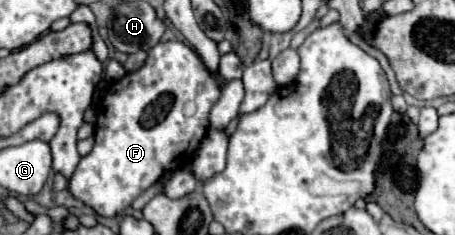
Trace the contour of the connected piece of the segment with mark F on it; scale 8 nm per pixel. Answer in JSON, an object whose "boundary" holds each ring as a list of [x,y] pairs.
{"boundary":[[[171,40],[157,44],[147,52],[145,64],[109,86],[109,92],[99,104],[95,122],[95,144],[87,156],[81,158],[73,176],[69,178],[69,192],[99,216],[113,218],[121,214],[137,196],[151,188],[165,172],[183,168],[191,162],[199,142],[209,128],[209,112],[221,96],[221,86],[203,66],[201,58],[183,42]]]}

